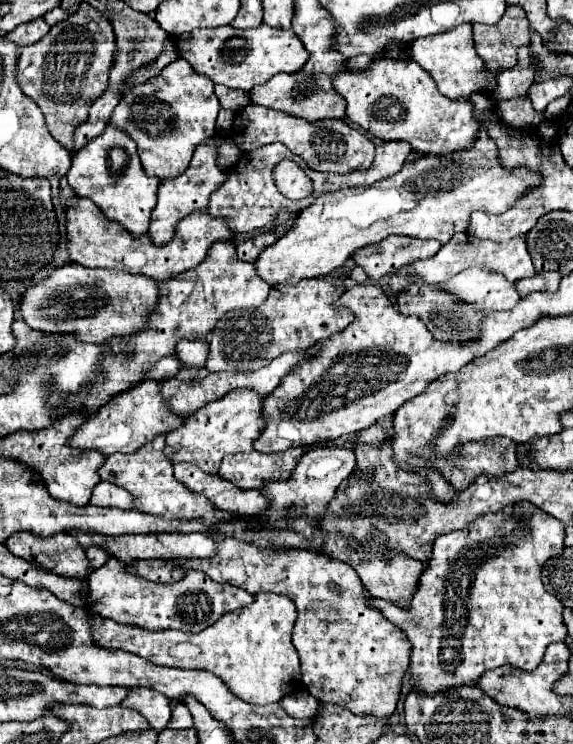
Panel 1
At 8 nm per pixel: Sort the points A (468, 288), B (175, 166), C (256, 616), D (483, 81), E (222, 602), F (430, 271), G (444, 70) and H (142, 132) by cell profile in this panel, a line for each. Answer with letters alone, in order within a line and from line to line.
A
B H
C
D G
E
F

